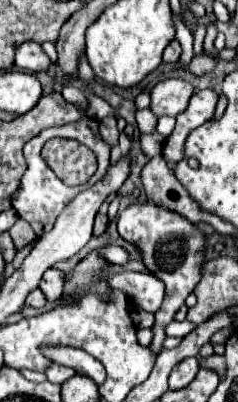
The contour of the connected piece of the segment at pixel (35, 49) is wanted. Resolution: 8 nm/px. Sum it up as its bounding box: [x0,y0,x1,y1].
[16,41,50,73]

